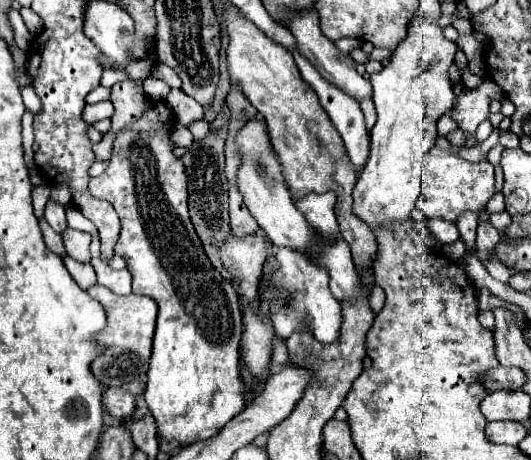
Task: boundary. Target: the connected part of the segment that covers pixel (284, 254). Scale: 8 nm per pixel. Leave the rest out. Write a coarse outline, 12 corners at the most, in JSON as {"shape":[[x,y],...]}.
{"shape":[[277,248],[279,268],[259,286],[277,336],[299,324],[323,342],[341,330],[327,270]]}

